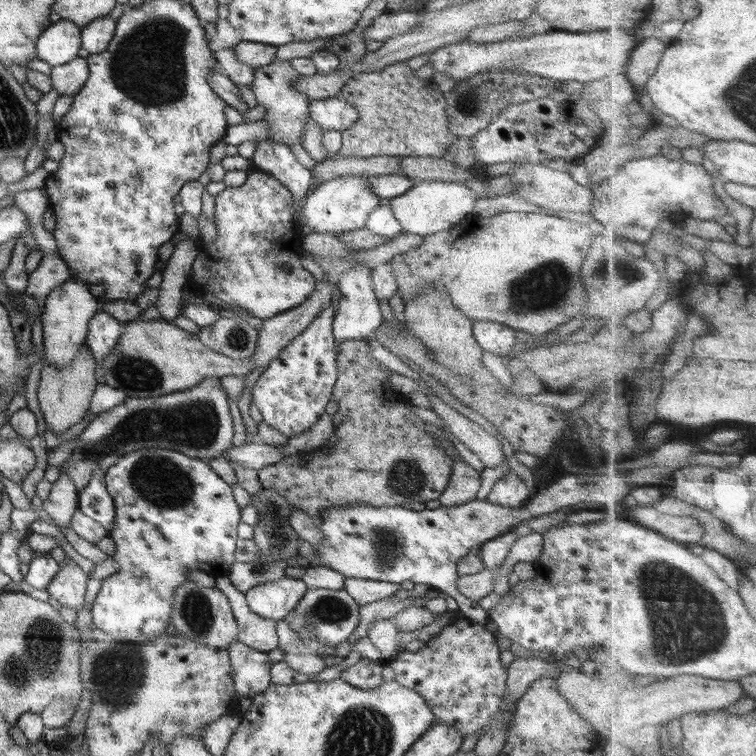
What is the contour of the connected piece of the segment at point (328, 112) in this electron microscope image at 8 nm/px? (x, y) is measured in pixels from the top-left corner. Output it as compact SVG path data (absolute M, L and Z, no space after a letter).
M341 93L334 98L311 100L308 110L310 118L323 132L328 130L342 132L354 125L354 121L358 119L356 108L348 104Z

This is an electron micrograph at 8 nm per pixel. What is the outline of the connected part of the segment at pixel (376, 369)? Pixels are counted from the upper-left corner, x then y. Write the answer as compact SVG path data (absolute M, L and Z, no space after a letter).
M344 340L342 342L337 343L336 348L336 360L337 360L337 381L334 385L332 391L332 401L338 404L337 412L342 416L342 420L340 420L340 424L335 425L334 434L330 437L323 450L318 450L318 453L309 453L306 450L298 450L294 454L285 456L280 462L276 462L276 464L270 464L270 466L265 466L258 471L258 476L260 480L261 486L264 488L270 488L270 490L274 490L274 492L278 492L280 496L284 496L284 498L290 502L291 506L294 506L306 513L306 515L310 515L314 522L318 524L320 521L320 517L322 517L322 513L324 513L324 509L328 507L332 507L332 505L356 505L356 503L370 503L372 506L399 506L404 507L406 504L410 502L423 502L426 503L429 500L436 500L444 489L448 486L448 482L450 480L450 474L452 474L452 464L454 461L447 454L447 451L440 446L440 443L434 439L432 434L423 430L422 427L416 425L414 420L418 420L418 415L410 409L410 402L408 400L408 396L397 392L393 385L390 384L390 373L392 372L385 365L380 363L377 359L372 357L370 352L370 346L368 342L362 340Z

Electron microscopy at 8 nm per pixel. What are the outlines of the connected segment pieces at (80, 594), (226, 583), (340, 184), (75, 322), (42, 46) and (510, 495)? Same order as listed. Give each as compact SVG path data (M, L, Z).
M66 555L58 574L48 584L47 592L52 598L58 600L61 606L68 606L81 612L86 602L88 579L88 574Z
M216 577L215 584L215 587L228 597L238 626L237 641L242 642L246 647L266 654L278 648L277 622L252 613L246 602L245 594L236 590L227 577Z
M345 177L324 182L313 188L305 199L303 207L303 220L310 226L312 233L340 234L364 228L370 214L379 206L378 199L365 182L370 177Z
M69 279L65 284L54 288L46 295L41 316L44 343L44 360L54 367L68 365L80 353L84 343L90 319L99 311L99 299L92 295L90 286Z
M59 20L51 24L36 40L36 54L50 66L62 66L78 57L82 47L82 29L74 22Z
M512 470L498 480L489 495L488 502L506 506L506 508L520 508L532 496L533 491Z

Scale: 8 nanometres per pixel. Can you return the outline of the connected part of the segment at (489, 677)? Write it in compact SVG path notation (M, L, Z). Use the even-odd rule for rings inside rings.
M464 617L446 626L421 650L417 652L402 650L388 664L396 672L395 681L420 694L430 706L437 721L452 726L464 737L468 734L476 734L479 739L488 730L488 726L494 724L496 716L500 714L500 708L504 706L504 698L508 697L507 666L502 663L500 654L496 634L489 632L484 625L473 623Z

